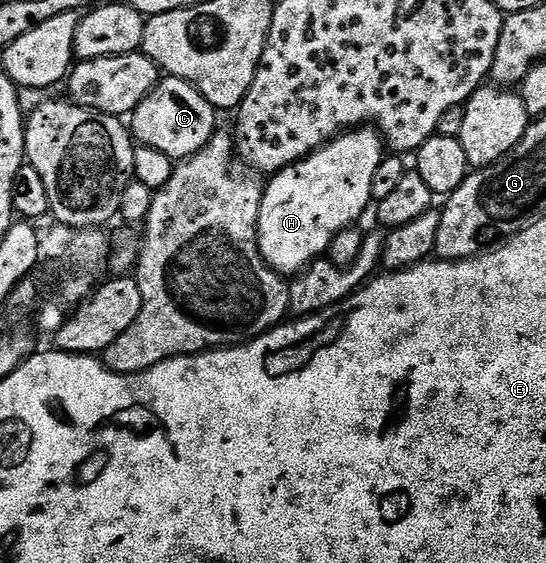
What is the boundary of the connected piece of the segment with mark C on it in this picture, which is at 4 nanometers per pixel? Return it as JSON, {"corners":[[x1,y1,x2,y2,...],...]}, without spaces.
{"corners":[[165,76,133,109,131,133,140,145,155,148,155,152,163,152,168,158,184,160,209,143,218,129,217,117,215,107,190,82]]}

